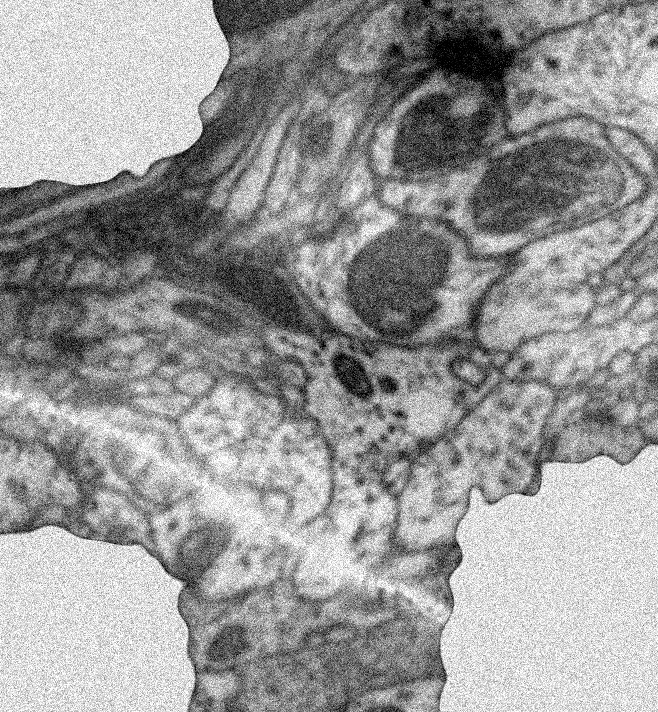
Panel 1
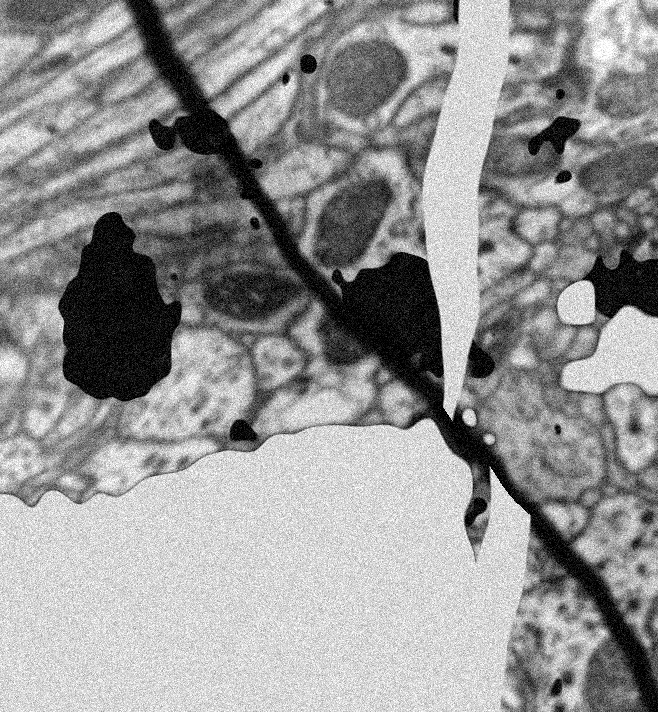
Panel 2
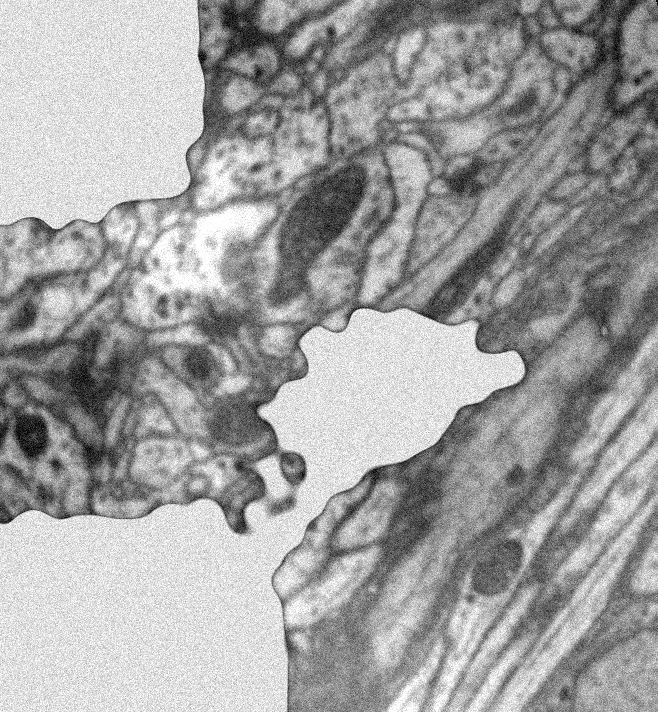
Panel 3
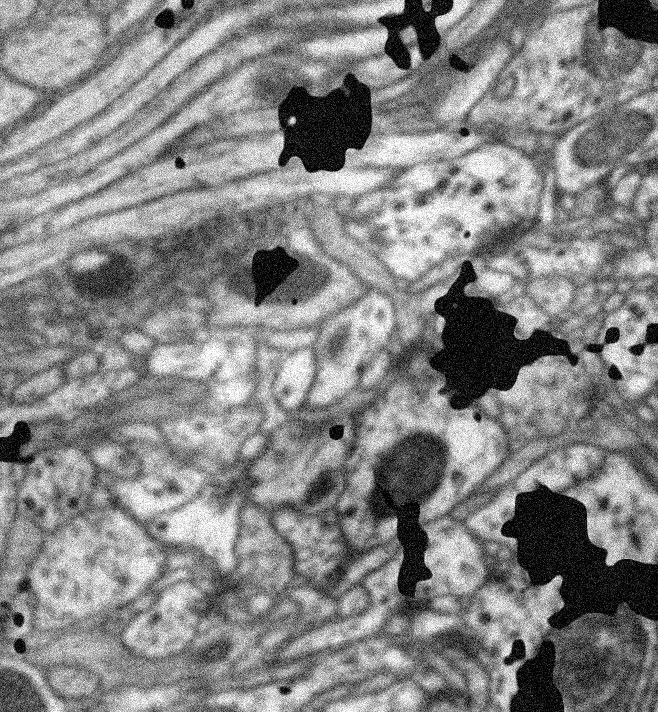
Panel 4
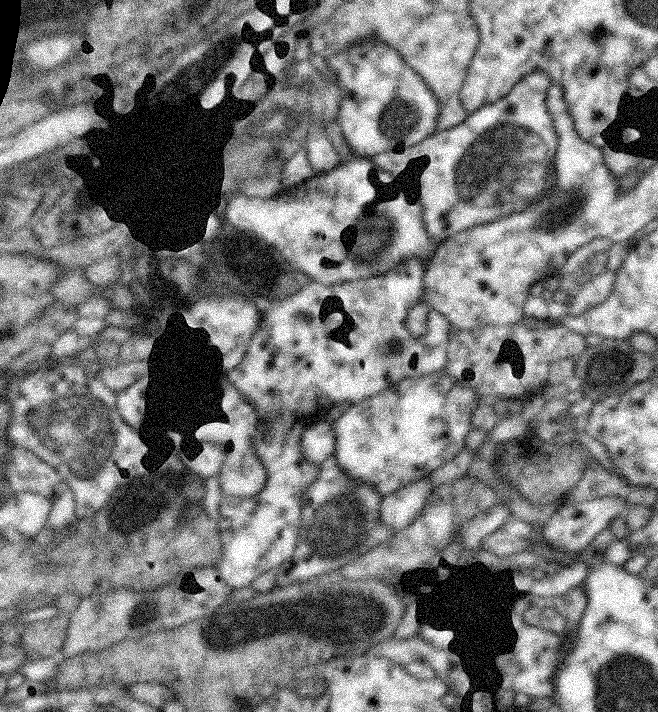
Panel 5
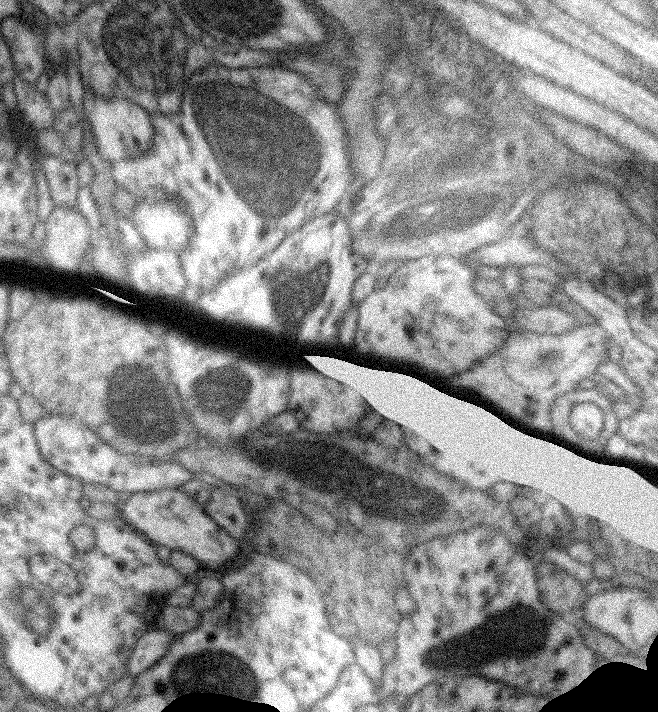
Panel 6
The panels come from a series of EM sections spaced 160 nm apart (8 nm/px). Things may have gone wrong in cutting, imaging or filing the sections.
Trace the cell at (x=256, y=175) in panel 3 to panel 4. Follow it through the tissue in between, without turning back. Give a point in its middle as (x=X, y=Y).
(x=323, y=556)

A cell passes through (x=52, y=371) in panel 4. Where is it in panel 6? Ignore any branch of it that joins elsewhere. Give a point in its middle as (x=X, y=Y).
(x=549, y=321)

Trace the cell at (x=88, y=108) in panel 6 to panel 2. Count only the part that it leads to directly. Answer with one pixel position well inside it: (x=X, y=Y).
(x=539, y=225)

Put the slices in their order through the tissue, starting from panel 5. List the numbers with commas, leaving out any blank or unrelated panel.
5, 1, 6, 2, 4, 3

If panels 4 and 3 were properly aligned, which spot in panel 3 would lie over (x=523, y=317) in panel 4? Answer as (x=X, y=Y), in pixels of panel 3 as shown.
(x=165, y=432)

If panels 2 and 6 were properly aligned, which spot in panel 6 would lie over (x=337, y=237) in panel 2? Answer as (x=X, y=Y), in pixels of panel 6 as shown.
(x=265, y=163)

